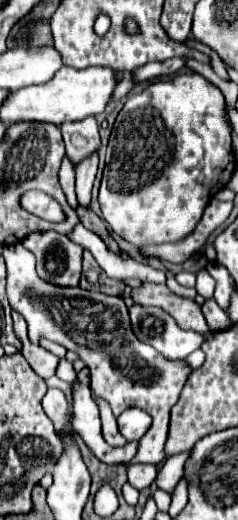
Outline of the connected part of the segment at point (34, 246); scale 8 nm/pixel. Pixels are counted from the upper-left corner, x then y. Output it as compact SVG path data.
M33 232L23 240L23 246L35 254L41 280L57 286L79 284L83 248L73 244L65 234Z

